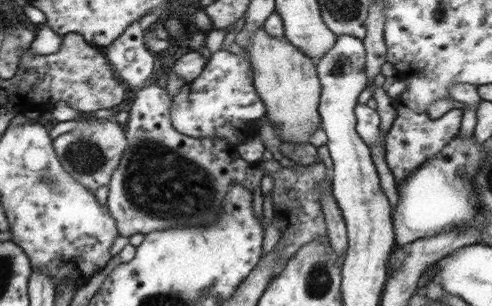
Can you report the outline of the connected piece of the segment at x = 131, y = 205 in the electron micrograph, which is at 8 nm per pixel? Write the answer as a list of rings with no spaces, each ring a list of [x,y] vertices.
[[[138,19],[130,24],[118,39],[102,47],[106,58],[114,65],[112,70],[116,71],[116,76],[136,93],[128,111],[129,118],[124,124],[129,149],[124,150],[120,163],[109,181],[110,194],[107,206],[111,217],[116,221],[119,235],[126,238],[136,233],[146,235],[152,231],[172,227],[206,227],[216,222],[221,217],[221,212],[225,211],[223,204],[232,185],[239,184],[253,195],[261,187],[261,181],[265,176],[256,162],[250,163],[244,160],[238,154],[237,148],[229,145],[224,139],[188,137],[175,130],[169,119],[172,101],[167,90],[161,85],[149,84],[148,81],[154,71],[154,57],[150,49],[145,47],[143,41],[145,34],[146,30],[142,29]]]

